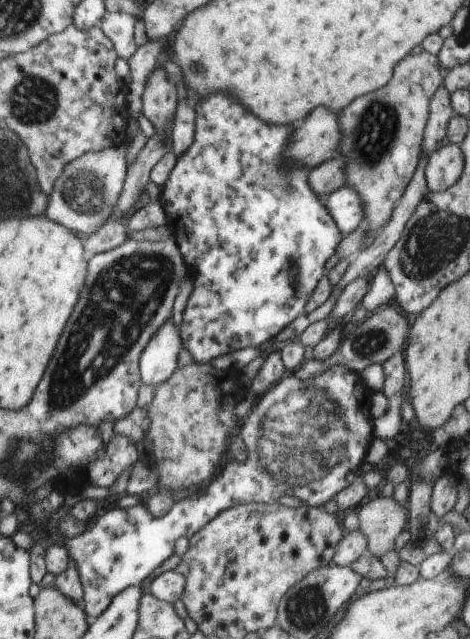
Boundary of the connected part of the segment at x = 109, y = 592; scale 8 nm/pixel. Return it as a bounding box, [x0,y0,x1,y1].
[65,453,280,623]

